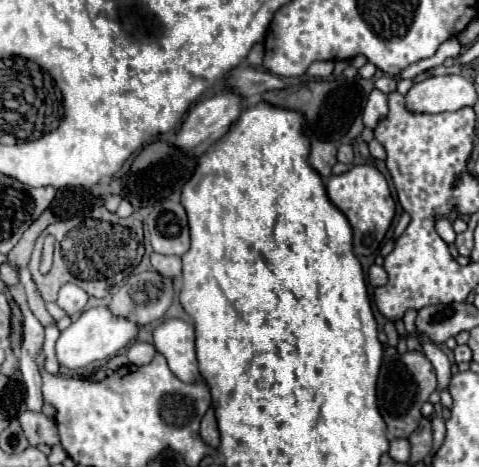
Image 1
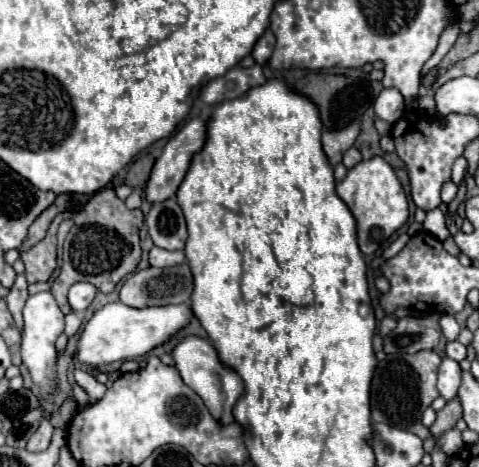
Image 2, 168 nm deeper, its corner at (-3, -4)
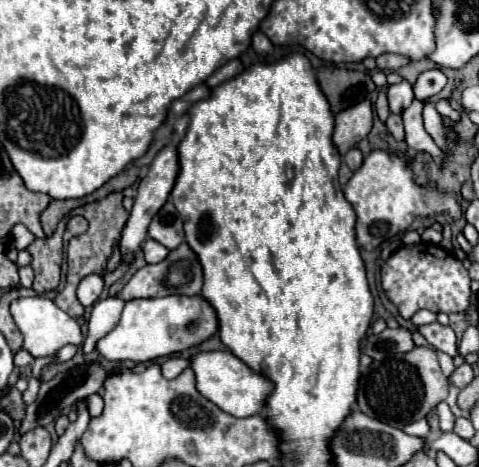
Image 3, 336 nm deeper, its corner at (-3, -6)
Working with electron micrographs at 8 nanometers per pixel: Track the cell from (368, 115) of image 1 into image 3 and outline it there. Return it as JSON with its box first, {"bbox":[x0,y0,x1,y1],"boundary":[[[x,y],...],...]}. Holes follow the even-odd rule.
{"bbox":[388,80,414,114],"boundary":[[[402,80],[400,84],[388,86],[388,102],[390,102],[390,112],[398,114],[410,106],[414,100],[414,90],[408,80]]]}

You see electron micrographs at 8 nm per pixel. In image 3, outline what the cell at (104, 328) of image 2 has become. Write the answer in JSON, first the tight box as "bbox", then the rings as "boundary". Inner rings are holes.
{"bbox":[96,294,216,364],"boundary":[[[176,294],[166,298],[136,298],[126,302],[118,326],[98,342],[96,350],[108,360],[132,360],[138,364],[200,346],[216,332],[216,310],[200,294],[194,298],[178,298]]]}

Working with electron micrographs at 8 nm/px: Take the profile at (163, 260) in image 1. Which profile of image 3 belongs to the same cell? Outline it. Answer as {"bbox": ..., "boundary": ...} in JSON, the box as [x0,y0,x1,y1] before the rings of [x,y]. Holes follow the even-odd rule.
{"bbox":[142,238,168,264],"boundary":[[[148,238],[148,240],[144,242],[142,252],[144,252],[144,256],[146,256],[146,262],[148,262],[148,264],[158,264],[158,262],[162,262],[162,260],[168,256],[166,246],[162,246],[160,242],[154,242],[152,238]]]}

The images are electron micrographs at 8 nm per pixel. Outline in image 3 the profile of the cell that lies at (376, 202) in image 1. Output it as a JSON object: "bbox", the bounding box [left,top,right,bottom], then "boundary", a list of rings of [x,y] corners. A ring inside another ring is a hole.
{"bbox":[344,150,462,250],"boundary":[[[372,150],[364,158],[364,164],[348,180],[344,196],[356,212],[356,242],[362,250],[374,250],[384,240],[408,230],[414,218],[436,218],[438,214],[448,214],[452,220],[462,218],[456,194],[440,192],[434,184],[430,188],[416,184],[408,162],[386,150]]]}

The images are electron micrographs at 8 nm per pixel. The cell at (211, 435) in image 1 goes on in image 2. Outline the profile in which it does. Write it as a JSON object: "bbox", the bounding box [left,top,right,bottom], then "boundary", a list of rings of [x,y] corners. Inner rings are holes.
{"bbox":[172,336,242,426],"boundary":[[[184,336],[174,346],[172,358],[174,358],[174,366],[180,372],[184,384],[190,386],[204,400],[204,404],[210,410],[210,414],[214,416],[214,420],[218,420],[218,424],[222,424],[222,426],[232,424],[234,422],[232,406],[236,404],[236,400],[242,394],[242,380],[238,378],[238,374],[234,370],[220,364],[210,340],[204,340],[198,336]]]}

